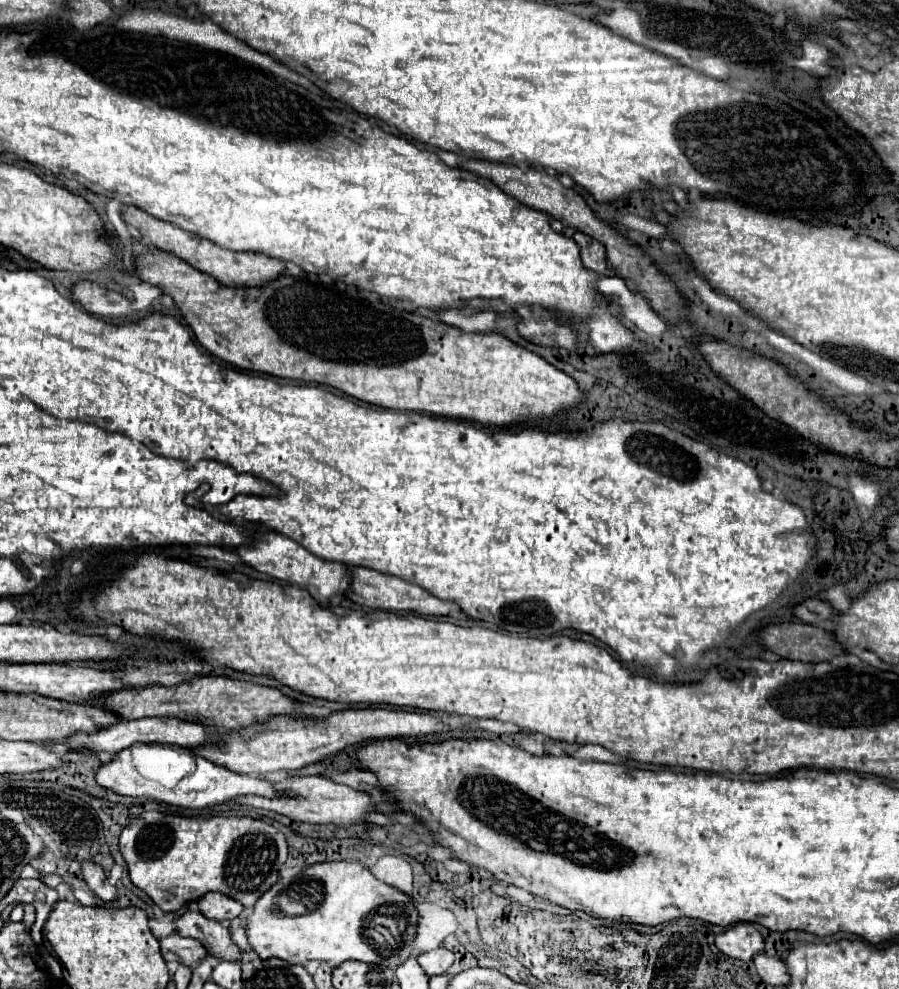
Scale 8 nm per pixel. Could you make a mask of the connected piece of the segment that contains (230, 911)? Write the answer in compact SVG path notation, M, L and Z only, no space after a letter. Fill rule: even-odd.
M221 892L205 894L203 898L199 898L197 906L207 918L213 918L213 920L219 920L219 922L233 920L243 912L243 906L237 900L221 894Z

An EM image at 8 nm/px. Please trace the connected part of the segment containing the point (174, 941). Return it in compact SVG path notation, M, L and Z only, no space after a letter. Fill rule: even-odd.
M171 934L159 940L161 954L165 960L177 960L185 966L195 966L207 956L207 948L195 938L183 938L179 934Z

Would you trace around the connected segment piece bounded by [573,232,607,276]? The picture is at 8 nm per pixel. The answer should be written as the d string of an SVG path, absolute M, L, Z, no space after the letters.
M575 232L573 240L581 250L583 266L599 272L603 276L607 270L607 256L605 256L605 248L601 246L601 242L597 242L595 238L589 238L587 234L581 234L581 232Z

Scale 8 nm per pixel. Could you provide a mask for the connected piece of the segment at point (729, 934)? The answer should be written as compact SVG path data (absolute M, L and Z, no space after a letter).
M737 924L723 934L717 934L715 946L731 958L749 962L755 954L763 952L763 938L751 924Z

